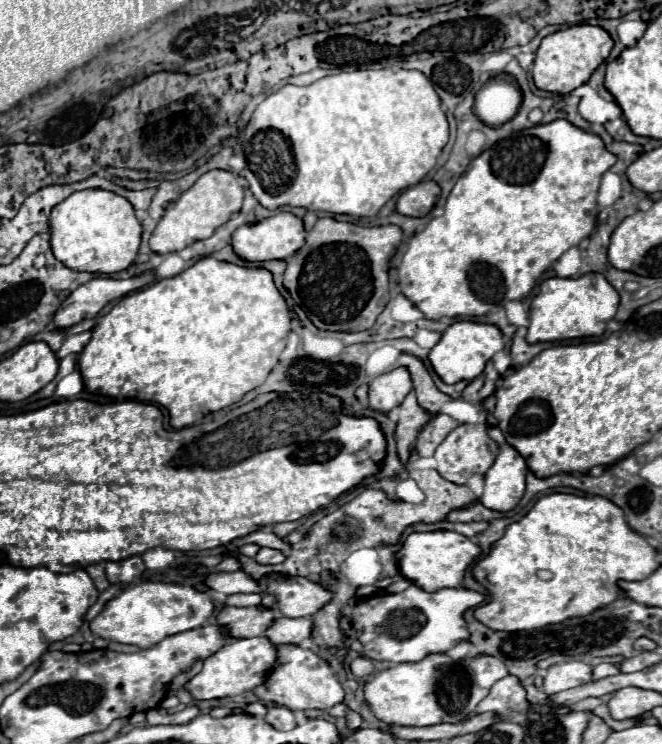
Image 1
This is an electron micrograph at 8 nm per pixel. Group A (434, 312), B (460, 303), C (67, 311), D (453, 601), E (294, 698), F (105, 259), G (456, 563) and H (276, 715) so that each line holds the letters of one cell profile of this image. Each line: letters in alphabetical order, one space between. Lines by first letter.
A B
C
D
E
F
G
H

